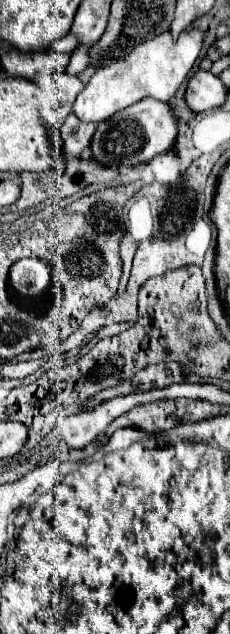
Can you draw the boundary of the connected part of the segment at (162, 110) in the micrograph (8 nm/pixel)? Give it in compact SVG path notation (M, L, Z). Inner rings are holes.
M143 98L129 108L115 112L97 126L91 140L93 158L105 166L135 166L149 162L163 150L173 148L177 138L177 116L167 102L155 98Z

